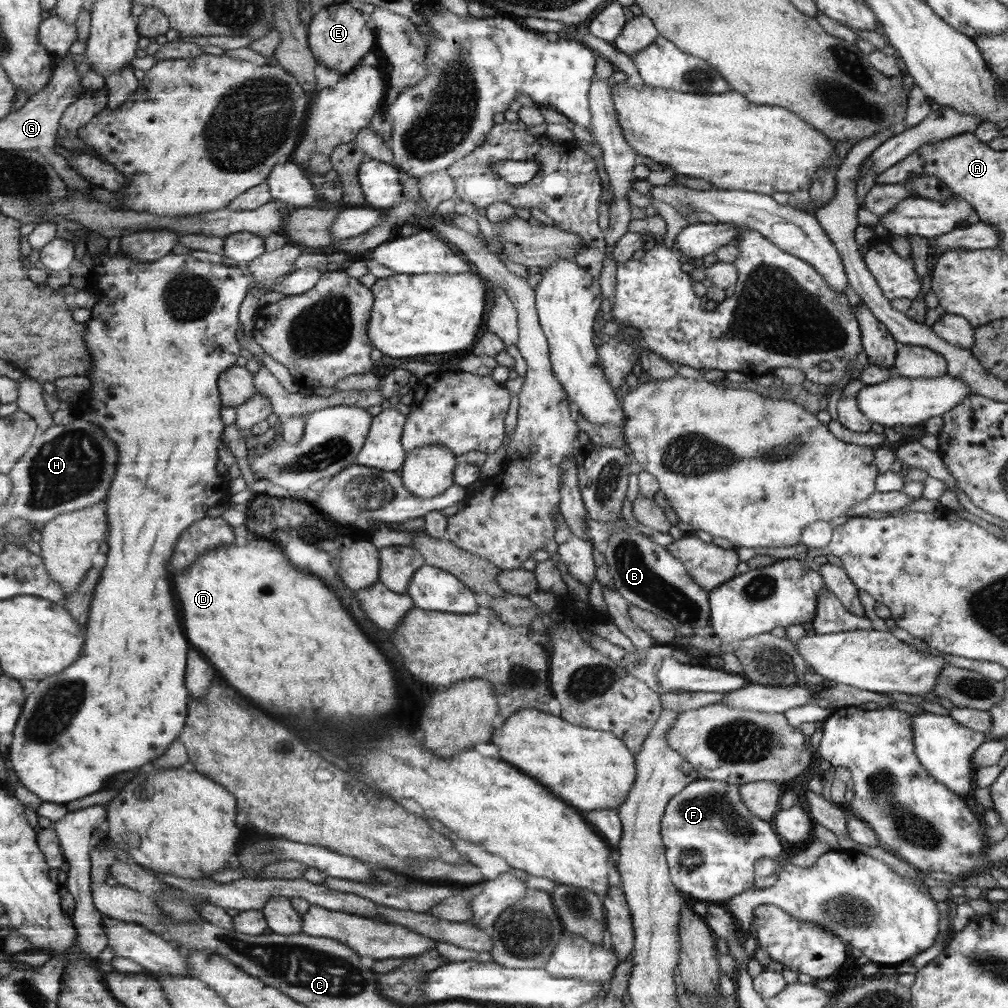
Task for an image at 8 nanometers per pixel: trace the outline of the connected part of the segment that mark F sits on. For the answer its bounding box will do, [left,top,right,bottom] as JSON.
[661,777,788,903]

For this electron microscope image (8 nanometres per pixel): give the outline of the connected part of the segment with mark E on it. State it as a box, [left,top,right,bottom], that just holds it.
[307,3,374,76]

